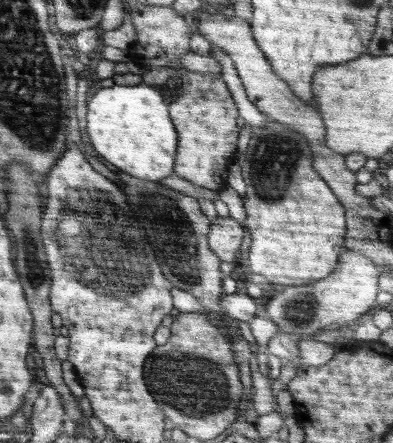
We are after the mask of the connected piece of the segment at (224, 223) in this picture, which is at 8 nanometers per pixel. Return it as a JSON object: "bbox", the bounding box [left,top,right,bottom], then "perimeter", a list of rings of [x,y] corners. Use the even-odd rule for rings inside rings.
{"bbox":[209,217,244,262],"perimeter":[[[217,217],[211,227],[209,237],[211,248],[219,255],[224,262],[236,262],[236,254],[242,246],[244,228],[239,221],[230,217]]]}

